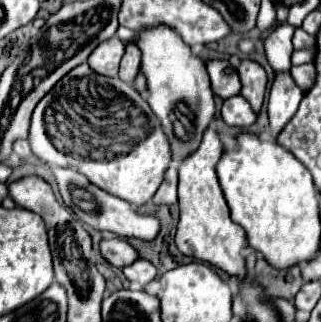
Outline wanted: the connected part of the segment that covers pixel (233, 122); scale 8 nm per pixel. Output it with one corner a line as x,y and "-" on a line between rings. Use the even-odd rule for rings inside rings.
241,94
225,100
225,104
221,108
221,116
223,116
227,126
235,126
235,128
249,128
257,120
257,116
251,110
249,102
243,100

